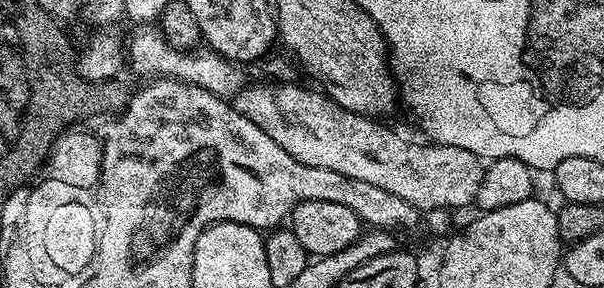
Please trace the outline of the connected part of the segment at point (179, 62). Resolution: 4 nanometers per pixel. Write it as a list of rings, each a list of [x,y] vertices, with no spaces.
[[[147,27],[130,38],[129,41],[129,65],[132,65],[143,79],[174,79],[184,81],[190,85],[200,85],[221,98],[227,99],[239,92],[244,84],[243,73],[238,64],[228,61],[219,53],[210,51],[180,51],[172,48],[161,32]]]

